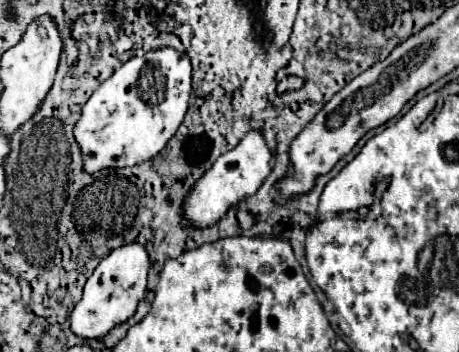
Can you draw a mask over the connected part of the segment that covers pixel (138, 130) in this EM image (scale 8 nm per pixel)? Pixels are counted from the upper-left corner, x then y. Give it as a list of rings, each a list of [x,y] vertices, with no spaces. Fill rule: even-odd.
[[[166,47],[130,59],[110,79],[106,79],[86,101],[82,109],[82,117],[74,127],[74,137],[80,145],[84,159],[84,171],[92,175],[92,173],[100,173],[102,169],[122,169],[126,165],[140,165],[152,159],[154,155],[158,155],[178,131],[184,113],[188,109],[190,71],[192,71],[190,59],[184,53]]]

